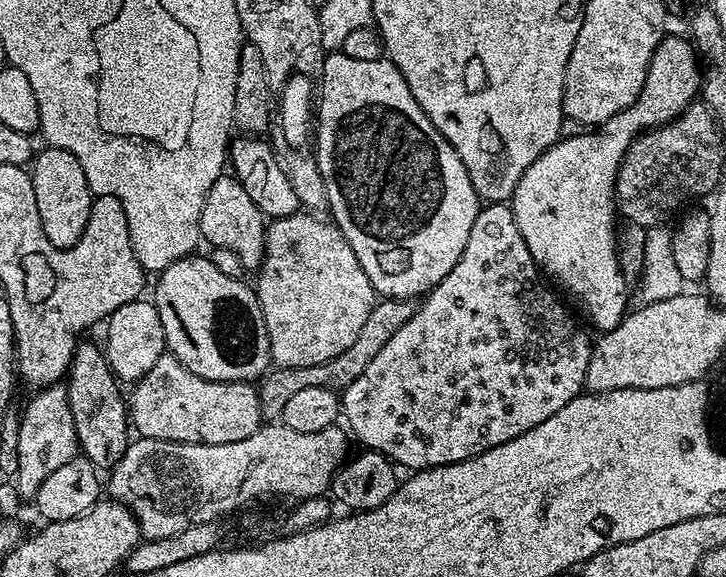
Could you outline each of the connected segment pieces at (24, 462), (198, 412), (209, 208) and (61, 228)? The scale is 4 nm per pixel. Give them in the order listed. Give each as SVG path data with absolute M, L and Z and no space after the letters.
M63 383L52 384L39 389L33 396L36 397L29 402L24 416L19 417L18 490L24 498L35 497L38 486L78 454L76 426L67 387Z
M165 354L154 362L154 366L141 380L135 381L136 388L130 392L127 401L130 424L136 428L145 440L169 440L183 444L221 444L222 442L242 442L242 438L250 438L262 426L259 408L259 394L251 383L219 384L206 378L198 378L178 358Z
M221 174L214 186L210 186L202 206L200 234L205 241L209 240L212 248L231 250L233 254L238 254L238 262L242 262L245 270L259 269L264 263L266 217L258 210L258 206L254 206L250 194L246 194L235 175Z
M44 146L35 153L30 164L35 201L38 202L38 215L46 238L56 248L72 248L83 236L87 219L90 216L93 194L82 174L82 162L70 154L70 150Z

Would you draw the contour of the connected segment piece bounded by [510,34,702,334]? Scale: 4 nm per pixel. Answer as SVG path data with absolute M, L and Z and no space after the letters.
M666 34L650 58L646 82L634 103L626 110L614 114L606 123L595 130L580 130L577 136L565 135L551 144L547 150L522 174L514 190L510 207L514 222L526 242L526 250L534 258L537 268L557 289L565 288L580 303L588 320L603 334L614 330L623 322L629 311L629 281L624 279L620 269L620 253L616 251L618 239L618 209L616 206L616 175L622 158L637 136L650 128L659 128L681 116L689 104L697 99L702 88L702 64L696 61L697 49L691 39Z

